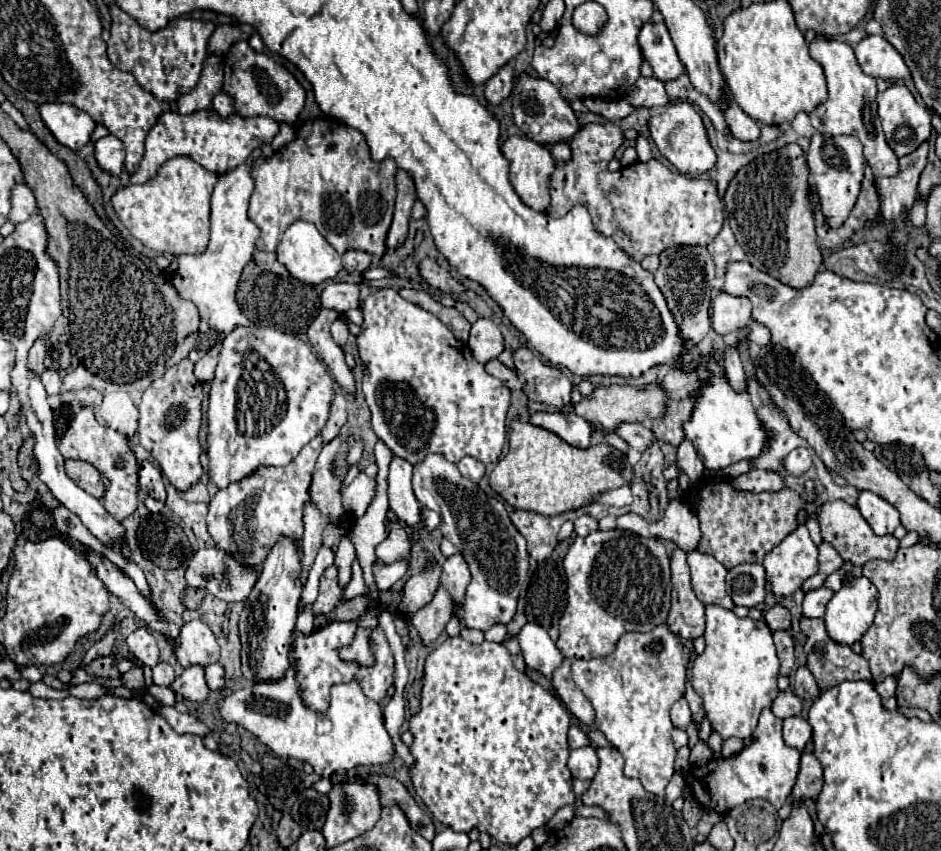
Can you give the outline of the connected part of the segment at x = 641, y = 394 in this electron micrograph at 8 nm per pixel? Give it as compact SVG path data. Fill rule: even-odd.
M657 383L649 385L645 391L639 391L635 387L597 387L589 397L585 397L579 405L573 407L577 415L581 415L587 421L597 421L605 427L605 431L613 431L613 427L617 427L617 423L623 421L637 421L641 423L645 417L655 419L657 415L661 415L661 411L665 411L665 393L661 391L661 387L657 387Z

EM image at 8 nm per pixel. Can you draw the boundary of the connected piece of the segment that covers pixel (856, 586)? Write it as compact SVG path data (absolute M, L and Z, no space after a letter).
M867 577L851 579L849 585L843 585L841 591L837 591L833 595L833 599L827 603L827 611L825 611L825 617L823 617L825 629L827 629L829 637L835 643L839 643L839 645L853 645L873 625L875 611L877 611L877 589L873 587L873 583Z

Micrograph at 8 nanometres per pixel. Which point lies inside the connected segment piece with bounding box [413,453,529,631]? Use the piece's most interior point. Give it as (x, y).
(479, 526)

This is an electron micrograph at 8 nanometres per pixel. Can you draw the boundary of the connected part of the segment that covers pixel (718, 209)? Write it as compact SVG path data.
M591 123L585 125L569 143L573 151L573 159L569 163L557 163L555 173L551 175L551 207L549 215L551 217L561 217L565 215L573 205L585 205L587 211L591 213L591 219L597 227L599 233L613 237L623 251L633 255L637 261L641 261L645 255L659 255L665 247L671 247L673 243L681 245L709 245L715 235L719 233L723 225L723 203L717 195L717 187L713 181L705 179L691 179L687 175L681 175L677 171L669 171L663 163L651 159L649 163L633 163L625 169L619 169L615 173L609 173L609 153L607 153L607 129L611 129L611 123Z

